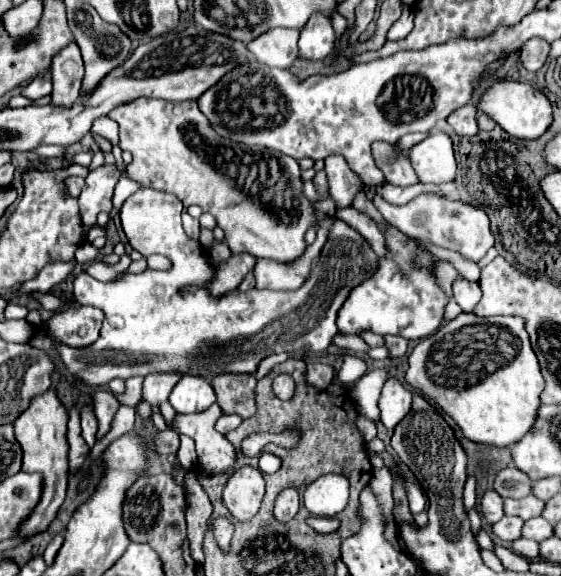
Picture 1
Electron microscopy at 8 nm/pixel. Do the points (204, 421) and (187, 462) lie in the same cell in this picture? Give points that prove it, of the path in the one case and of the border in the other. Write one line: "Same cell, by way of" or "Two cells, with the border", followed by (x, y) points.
Two cells, with the border (179, 435), (189, 436), (192, 440), (194, 440), (198, 466)

